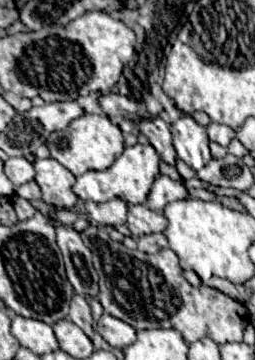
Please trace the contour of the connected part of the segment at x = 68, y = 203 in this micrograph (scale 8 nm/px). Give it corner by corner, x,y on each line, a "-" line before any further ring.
35,159
35,181
41,187
43,201
53,205
55,209
73,209
77,203
77,195
71,191
75,183
73,173
67,173
63,165
55,159

